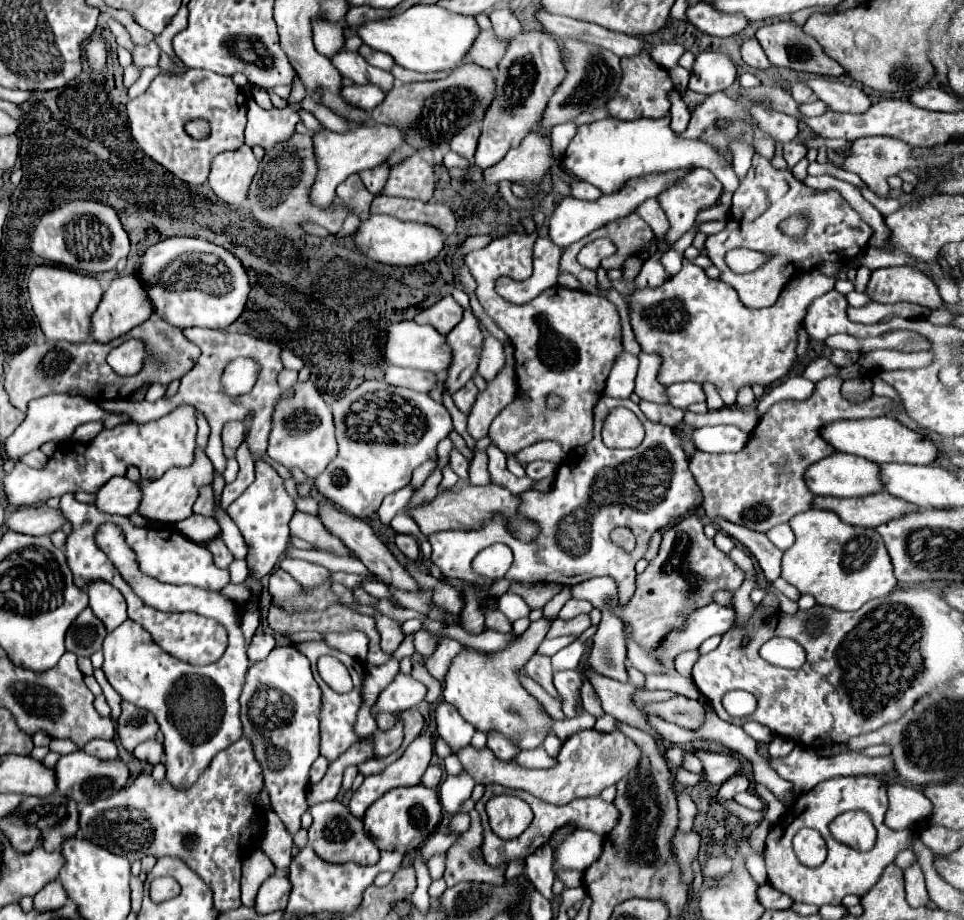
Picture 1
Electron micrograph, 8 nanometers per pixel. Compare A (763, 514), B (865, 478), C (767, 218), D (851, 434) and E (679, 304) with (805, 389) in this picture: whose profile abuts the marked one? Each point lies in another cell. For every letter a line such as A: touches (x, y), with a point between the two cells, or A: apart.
A: touches (790, 399)
B: apart
C: apart
D: apart
E: touches (779, 381)

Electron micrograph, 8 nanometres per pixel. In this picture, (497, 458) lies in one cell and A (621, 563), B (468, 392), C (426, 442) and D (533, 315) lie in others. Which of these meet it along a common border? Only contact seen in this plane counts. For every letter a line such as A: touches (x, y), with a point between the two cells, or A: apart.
A: touches (524, 490)
B: apart
C: apart
D: touches (499, 449)

